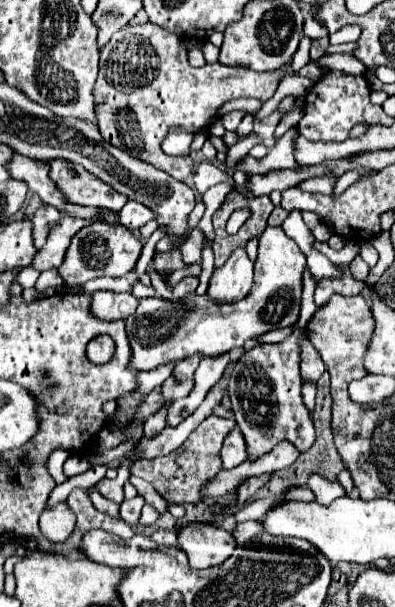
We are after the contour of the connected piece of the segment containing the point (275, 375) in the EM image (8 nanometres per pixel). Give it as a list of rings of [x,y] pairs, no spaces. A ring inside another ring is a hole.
[[[294,326],[290,337],[273,345],[255,345],[233,367],[229,379],[229,399],[235,413],[235,421],[245,437],[247,459],[255,461],[265,453],[271,453],[277,443],[289,441],[299,451],[307,451],[315,441],[315,429],[311,415],[301,397],[299,375],[300,330]]]

